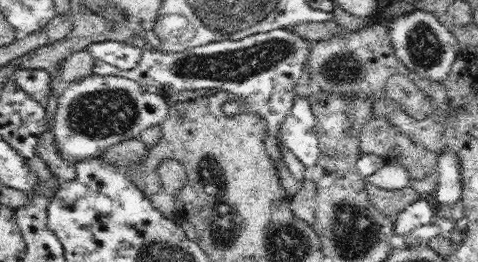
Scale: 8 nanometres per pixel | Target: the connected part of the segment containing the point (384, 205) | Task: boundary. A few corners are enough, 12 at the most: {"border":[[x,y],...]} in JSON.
{"border":[[366,181],[375,208],[395,219],[403,208],[420,200],[410,186],[384,190]]}

